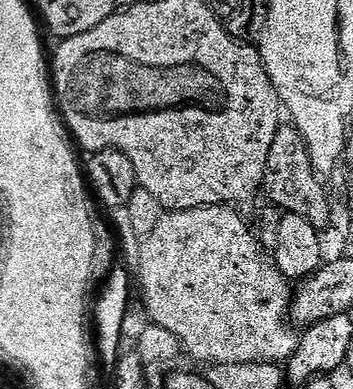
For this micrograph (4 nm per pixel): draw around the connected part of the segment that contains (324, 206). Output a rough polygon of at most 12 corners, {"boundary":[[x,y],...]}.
{"boundary":[[291,124],[274,132],[263,193],[328,226],[328,194]]}

